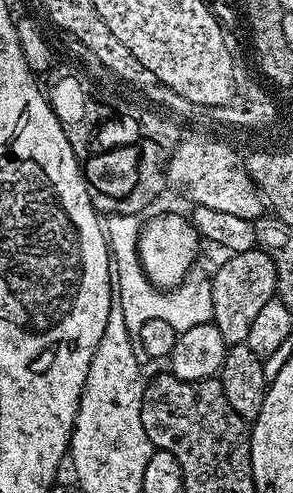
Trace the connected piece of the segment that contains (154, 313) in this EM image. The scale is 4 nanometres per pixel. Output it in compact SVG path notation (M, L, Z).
M114 214L105 223L106 233L111 236L117 269L119 269L119 283L121 283L121 297L123 304L123 317L126 320L127 331L132 339L135 359L142 365L148 364L150 358L139 340L139 330L150 319L167 319L178 334L191 327L208 323L213 318L213 299L211 282L208 276L199 269L190 270L188 277L173 289L164 290L150 282L149 277L142 271L141 260L138 259L138 235L140 233L140 220L134 214Z

